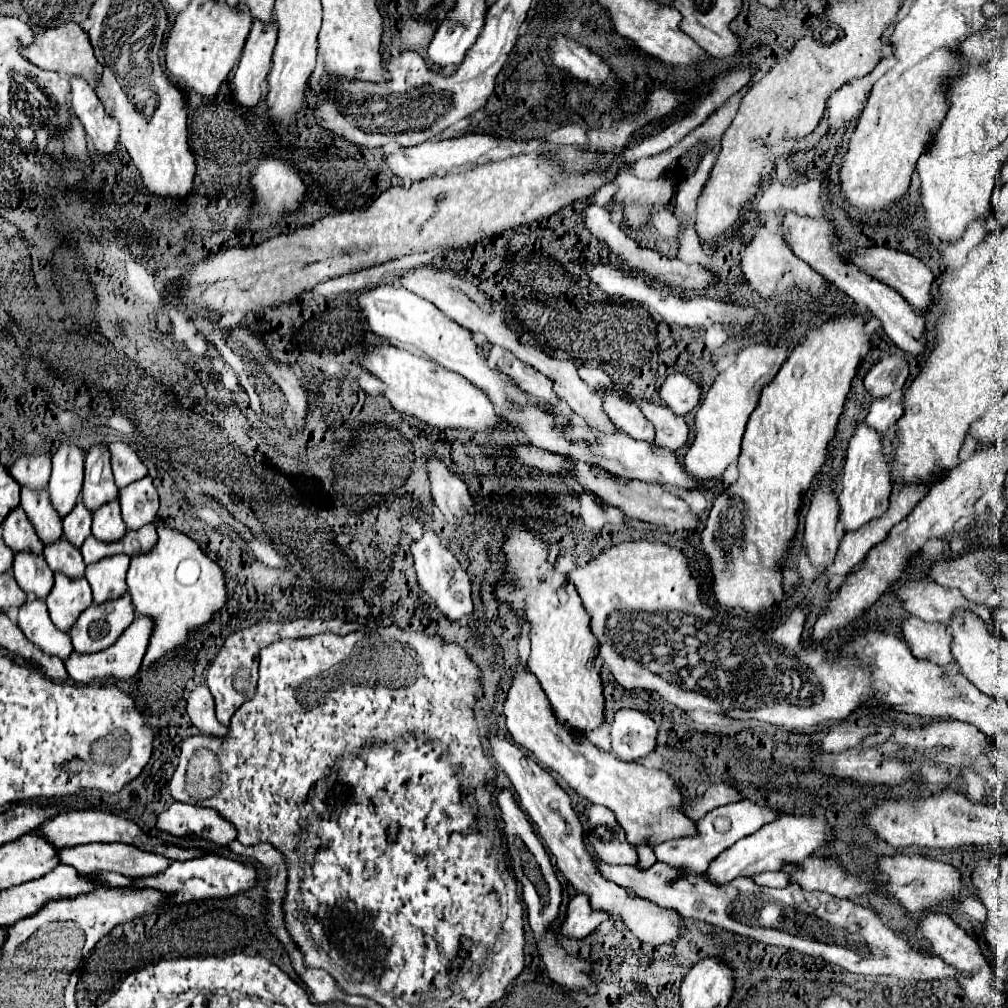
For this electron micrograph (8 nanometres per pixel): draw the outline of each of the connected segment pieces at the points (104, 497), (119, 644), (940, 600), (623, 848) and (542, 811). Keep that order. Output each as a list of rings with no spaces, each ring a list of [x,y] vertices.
[[[93,444],[85,458],[85,482],[81,498],[89,510],[111,502],[119,488],[111,478],[111,454],[107,454],[107,444]]]
[[[135,618],[133,624],[119,636],[115,644],[111,644],[107,650],[95,652],[95,654],[79,654],[71,652],[71,656],[65,660],[65,670],[75,682],[93,682],[93,680],[103,680],[103,678],[119,678],[119,680],[129,680],[131,676],[137,674],[143,654],[147,650],[147,642],[151,636],[151,618]]]
[[[919,578],[919,580],[905,580],[903,586],[893,590],[893,596],[901,602],[903,610],[923,618],[925,622],[949,624],[955,610],[973,610],[979,618],[985,620],[991,634],[999,634],[999,630],[995,630],[991,610],[985,604],[969,602],[967,598],[961,596],[959,590],[953,588],[949,590],[931,580]]]
[[[591,806],[587,814],[589,836],[587,840],[593,846],[597,858],[605,864],[635,864],[637,852],[625,840],[623,828],[615,820],[613,812],[605,806]]]
[[[491,736],[491,750],[493,750],[495,762],[509,776],[509,780],[511,780],[511,784],[513,784],[517,796],[519,796],[521,808],[525,810],[529,820],[537,826],[537,834],[539,834],[541,842],[547,846],[551,856],[557,860],[557,868],[567,878],[567,882],[573,884],[573,888],[577,892],[589,894],[591,906],[595,906],[595,910],[605,910],[611,916],[619,916],[625,922],[625,926],[641,942],[647,942],[647,944],[653,944],[653,946],[665,944],[665,942],[675,940],[683,934],[685,924],[681,922],[681,916],[675,910],[663,910],[663,908],[659,908],[653,902],[643,900],[643,898],[631,898],[631,896],[627,896],[625,888],[617,886],[615,882],[605,880],[599,874],[599,870],[593,866],[593,858],[585,850],[583,828],[581,828],[581,822],[579,822],[579,818],[577,818],[577,814],[571,806],[571,800],[547,770],[543,770],[517,744],[507,742],[507,740],[499,740],[497,736]]]

